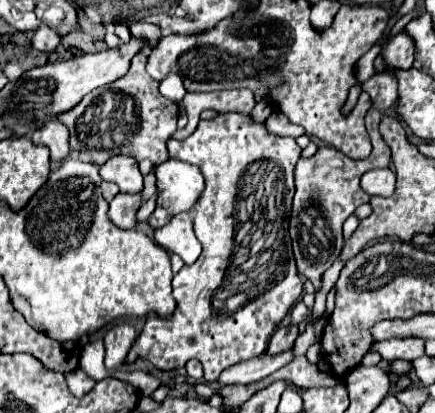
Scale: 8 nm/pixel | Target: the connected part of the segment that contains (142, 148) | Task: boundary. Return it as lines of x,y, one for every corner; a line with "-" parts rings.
138,52
132,58
130,70
122,78
92,90
72,110
58,116
58,120
70,130
72,150
86,152
88,156
92,150
98,166
116,154
132,156
136,162
148,158
154,166
168,158
166,140
176,132
178,104
160,94
158,82
146,72
146,64
148,56

